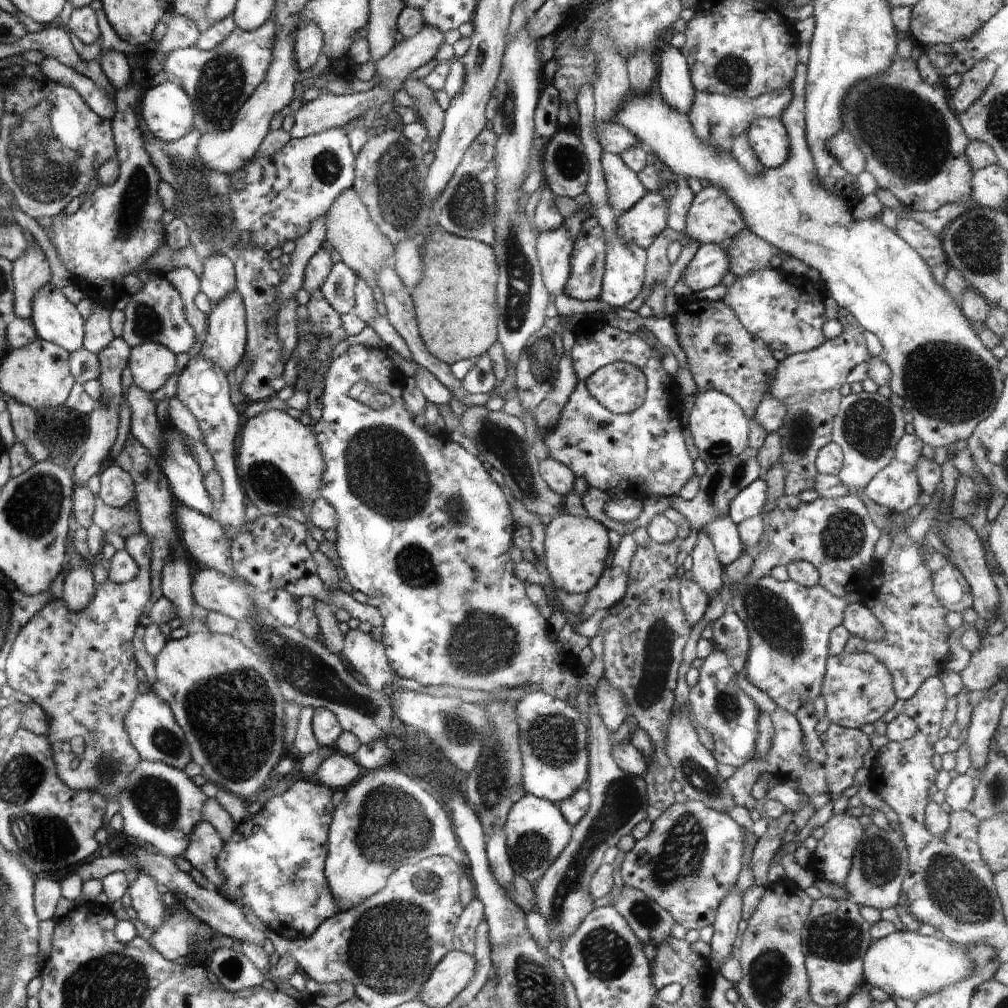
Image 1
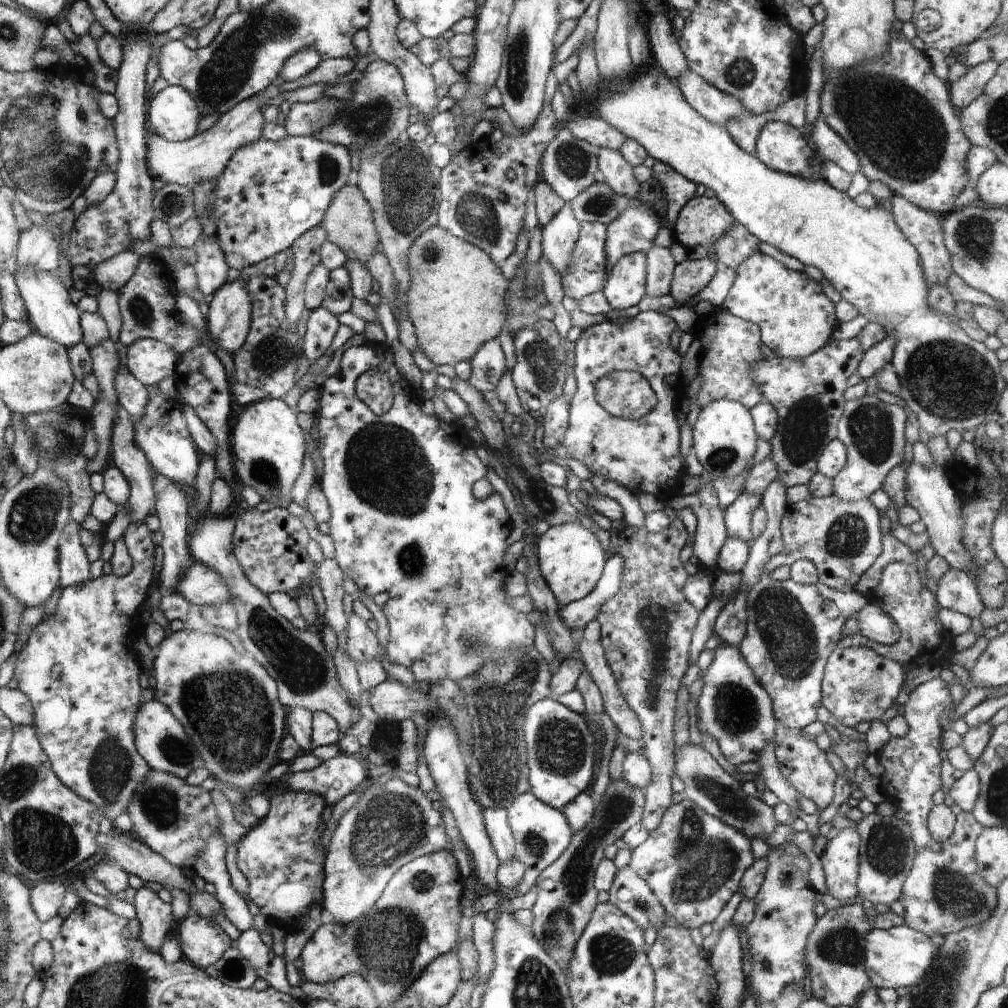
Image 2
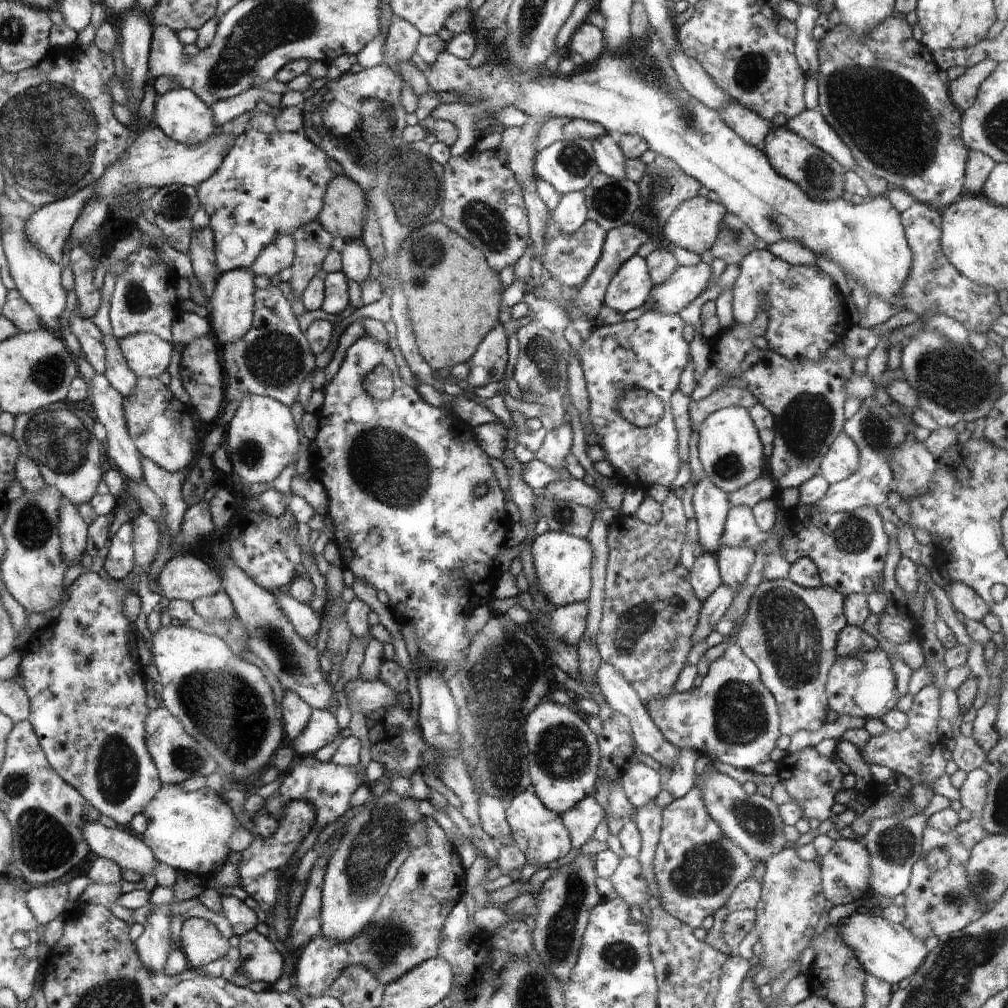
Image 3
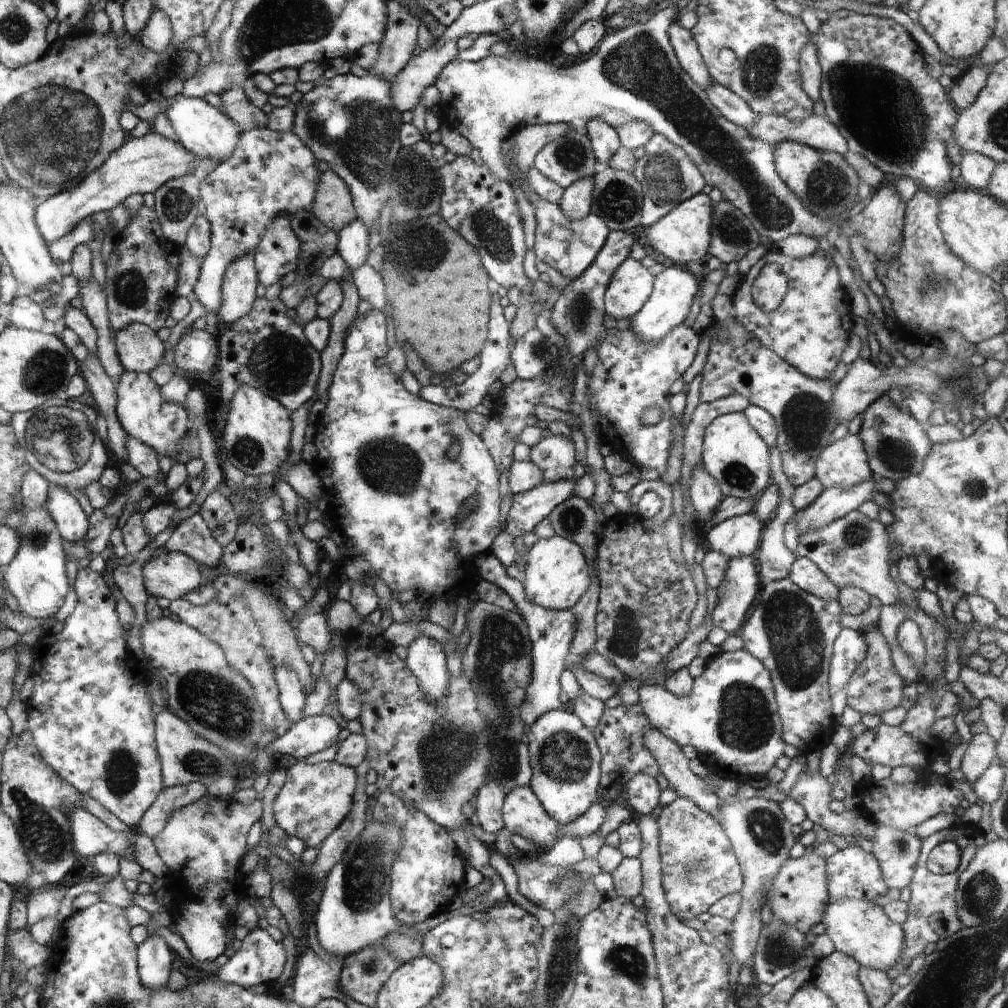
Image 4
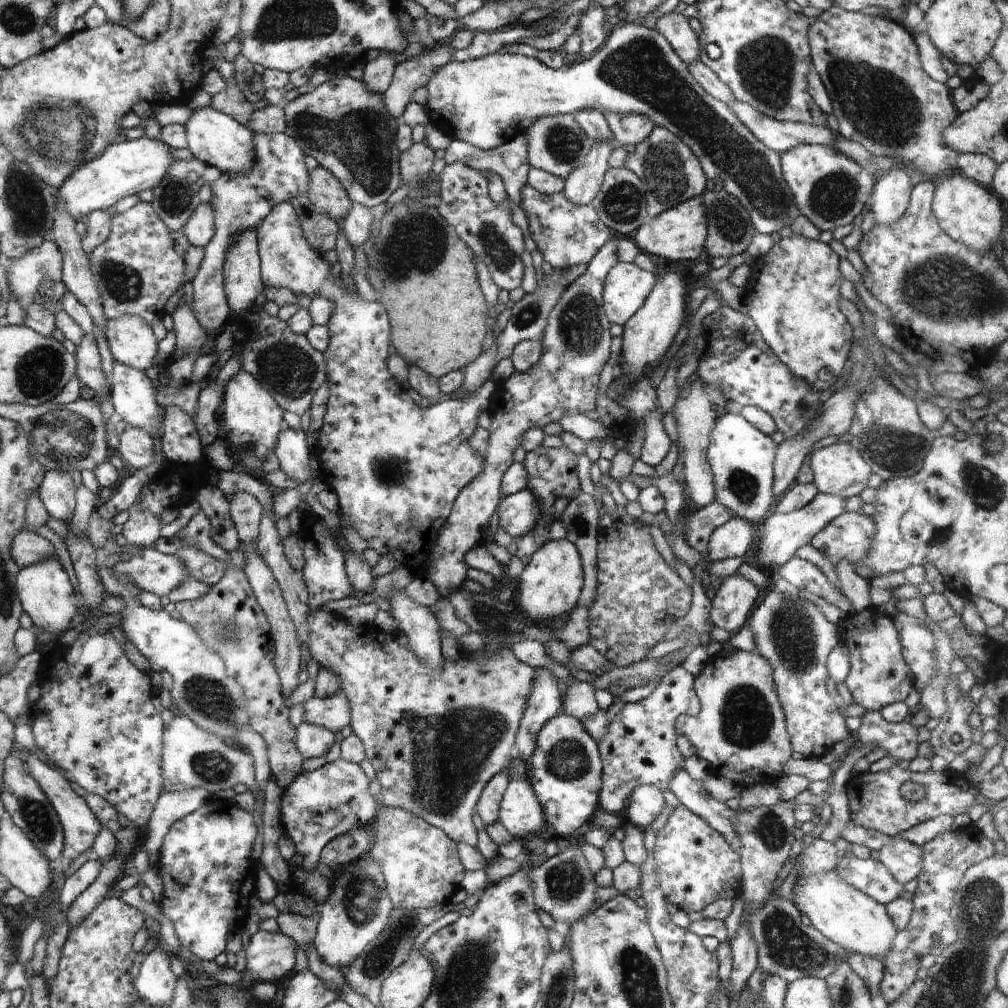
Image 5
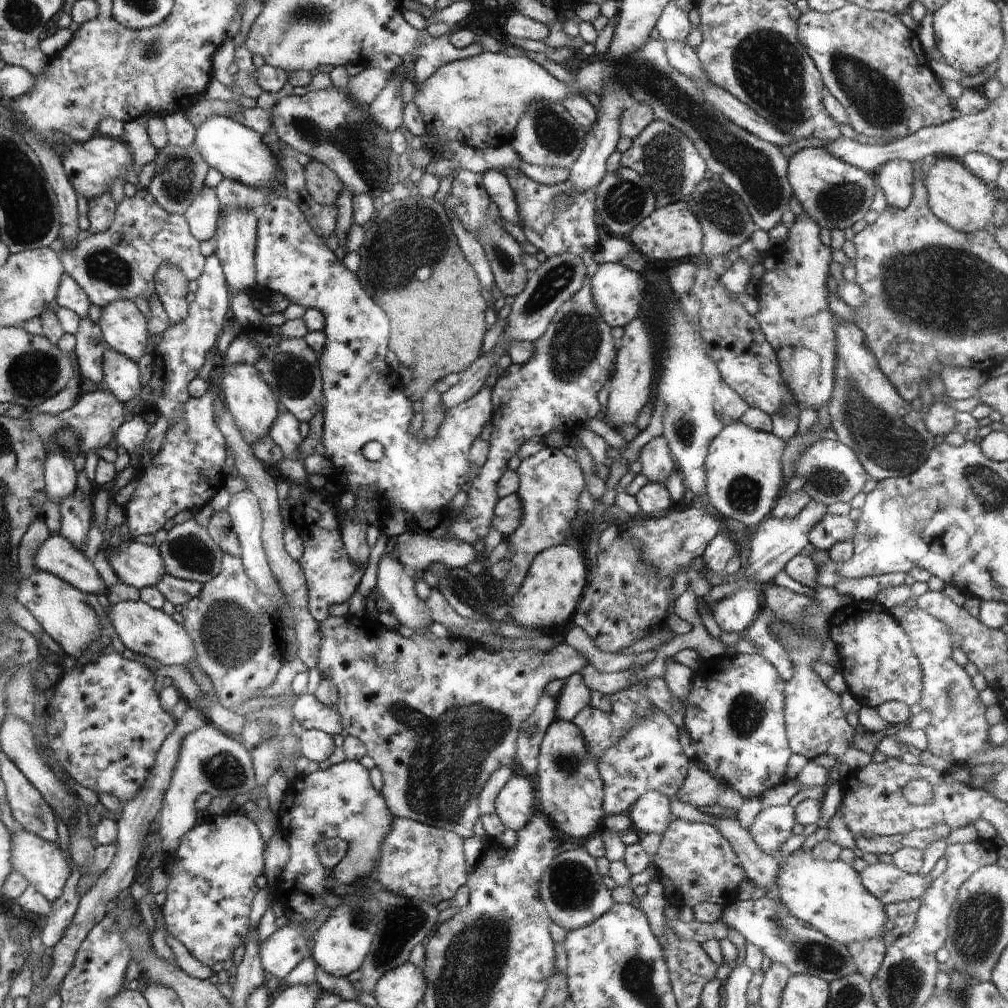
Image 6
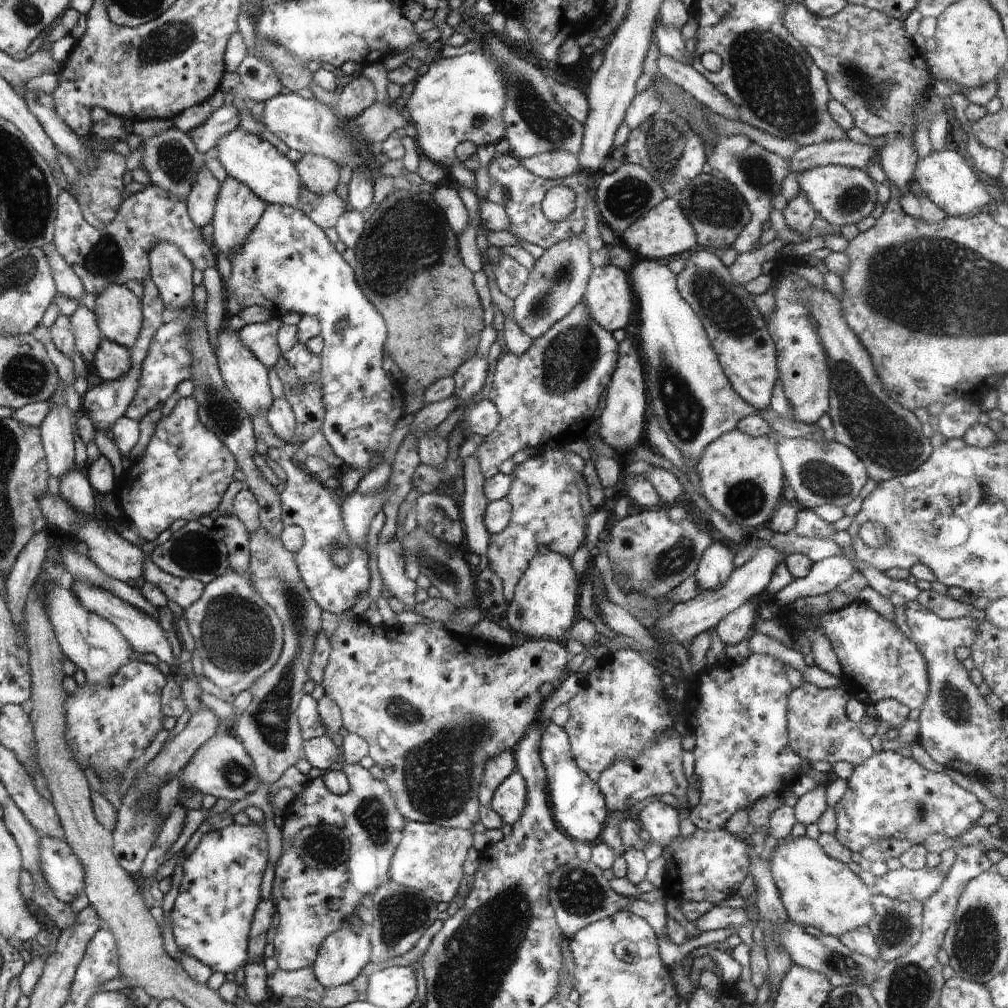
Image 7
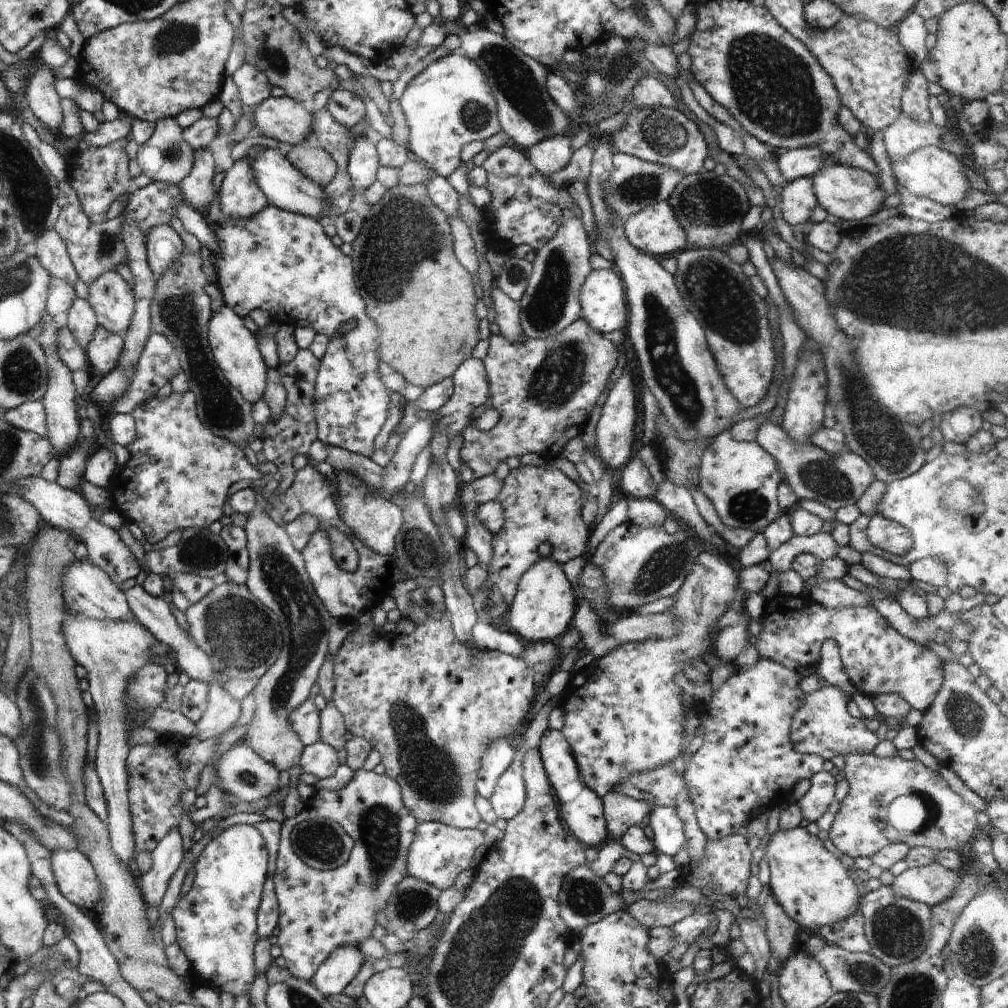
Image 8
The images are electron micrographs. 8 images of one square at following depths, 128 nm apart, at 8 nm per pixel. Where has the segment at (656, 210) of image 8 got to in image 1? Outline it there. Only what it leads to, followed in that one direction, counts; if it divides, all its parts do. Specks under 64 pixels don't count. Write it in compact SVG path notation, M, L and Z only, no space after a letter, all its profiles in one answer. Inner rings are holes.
M710 184L695 195L686 214L684 234L695 242L716 245L734 239L745 228L740 208L726 190Z

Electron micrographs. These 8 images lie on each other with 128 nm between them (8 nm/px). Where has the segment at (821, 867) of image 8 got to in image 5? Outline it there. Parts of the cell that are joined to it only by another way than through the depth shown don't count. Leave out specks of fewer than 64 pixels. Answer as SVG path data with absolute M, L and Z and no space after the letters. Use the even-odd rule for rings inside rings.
M836 868L824 874L798 878L793 893L794 904L802 915L806 914L810 918L811 925L820 934L839 944L844 952L880 957L884 962L894 937L898 934L884 903L851 885Z

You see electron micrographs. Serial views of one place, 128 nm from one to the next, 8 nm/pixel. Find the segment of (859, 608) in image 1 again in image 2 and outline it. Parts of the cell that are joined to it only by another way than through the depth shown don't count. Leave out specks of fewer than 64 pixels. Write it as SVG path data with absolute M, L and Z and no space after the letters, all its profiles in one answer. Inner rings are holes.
M867 603L858 612L860 634L870 641L893 645L900 637L898 623L880 607Z

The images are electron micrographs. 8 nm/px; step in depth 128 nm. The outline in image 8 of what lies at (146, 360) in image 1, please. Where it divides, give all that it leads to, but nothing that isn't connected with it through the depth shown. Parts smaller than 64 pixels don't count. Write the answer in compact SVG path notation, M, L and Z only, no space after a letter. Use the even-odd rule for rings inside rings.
M116 270L103 272L95 281L89 285L88 302L97 313L97 321L100 327L104 327L113 333L124 336L128 331L136 310L136 294L133 285L127 282Z

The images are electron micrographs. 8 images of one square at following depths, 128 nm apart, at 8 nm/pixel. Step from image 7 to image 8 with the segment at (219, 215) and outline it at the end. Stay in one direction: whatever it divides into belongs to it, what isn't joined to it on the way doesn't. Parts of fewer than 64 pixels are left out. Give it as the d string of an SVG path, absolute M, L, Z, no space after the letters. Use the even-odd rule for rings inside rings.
M239 153L232 168L226 170L216 197L220 200L222 216L229 219L254 216L269 203L258 186L249 158Z

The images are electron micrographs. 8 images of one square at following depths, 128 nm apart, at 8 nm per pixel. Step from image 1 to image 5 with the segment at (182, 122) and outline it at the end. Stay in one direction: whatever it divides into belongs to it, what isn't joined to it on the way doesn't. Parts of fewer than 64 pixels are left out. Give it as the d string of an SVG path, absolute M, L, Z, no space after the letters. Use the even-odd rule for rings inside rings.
M212 107L193 111L185 124L187 143L193 156L200 162L223 172L246 173L255 160L253 132L223 112Z

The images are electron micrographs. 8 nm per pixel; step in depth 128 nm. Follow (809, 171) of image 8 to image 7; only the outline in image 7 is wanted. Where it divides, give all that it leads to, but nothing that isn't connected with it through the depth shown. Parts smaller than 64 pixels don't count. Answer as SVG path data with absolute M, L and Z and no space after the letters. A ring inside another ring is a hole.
M828 141L800 147L789 161L789 170L801 173L814 167L842 165L864 169L866 163L877 159L878 148L854 141Z

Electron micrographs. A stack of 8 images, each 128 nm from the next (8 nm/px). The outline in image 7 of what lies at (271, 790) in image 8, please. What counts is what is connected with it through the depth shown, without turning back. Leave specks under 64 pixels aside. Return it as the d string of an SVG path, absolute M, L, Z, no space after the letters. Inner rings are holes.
M216 734L209 738L196 750L183 768L183 790L189 795L200 791L205 795L212 794L218 799L226 798L233 803L251 795L257 790L258 785L260 785L259 776L253 760L234 734L223 737Z

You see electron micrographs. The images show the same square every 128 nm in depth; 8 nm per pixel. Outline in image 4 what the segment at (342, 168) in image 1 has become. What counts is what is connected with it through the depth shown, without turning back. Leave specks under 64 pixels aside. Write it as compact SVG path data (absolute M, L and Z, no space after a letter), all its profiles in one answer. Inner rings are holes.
M257 128L241 132L238 144L230 158L223 161L200 181L201 198L206 203L205 215L211 224L211 247L201 262L199 279L193 291L200 300L200 304L206 308L206 312L216 314L222 304L221 284L225 270L237 258L248 253L253 254L274 215L284 213L292 216L299 210L310 208L322 173L318 170L317 164L318 160L314 153L294 132Z

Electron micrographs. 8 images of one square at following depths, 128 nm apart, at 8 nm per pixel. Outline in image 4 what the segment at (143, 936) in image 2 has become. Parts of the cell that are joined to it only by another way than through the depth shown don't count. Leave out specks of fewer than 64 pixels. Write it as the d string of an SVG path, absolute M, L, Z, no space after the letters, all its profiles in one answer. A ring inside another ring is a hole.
M153 933L138 945L137 955L141 983L151 991L166 987L173 970L172 962L175 956L164 939Z

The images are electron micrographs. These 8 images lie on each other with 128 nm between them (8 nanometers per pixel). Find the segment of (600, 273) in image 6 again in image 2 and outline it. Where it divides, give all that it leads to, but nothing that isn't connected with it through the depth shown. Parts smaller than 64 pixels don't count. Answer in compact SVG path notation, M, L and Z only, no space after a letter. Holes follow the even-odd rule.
M638 251L624 255L611 268L602 292L613 309L636 306L647 294L645 260L645 253Z

